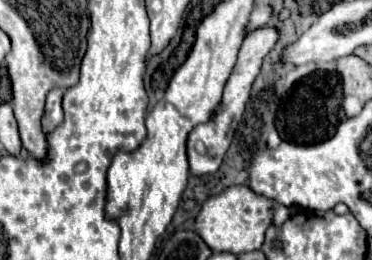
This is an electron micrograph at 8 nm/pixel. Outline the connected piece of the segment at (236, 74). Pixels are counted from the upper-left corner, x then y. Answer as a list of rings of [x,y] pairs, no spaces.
[[[263,27],[263,29],[257,29],[257,31],[251,31],[249,35],[245,35],[243,43],[241,43],[241,49],[239,49],[239,55],[237,55],[237,63],[231,71],[231,77],[227,79],[225,83],[225,91],[223,91],[223,99],[221,103],[215,107],[211,119],[207,123],[201,123],[197,125],[191,133],[189,133],[189,139],[187,139],[187,159],[189,159],[189,173],[199,177],[199,175],[207,175],[207,173],[215,173],[231,145],[231,139],[235,135],[235,129],[243,117],[243,111],[245,111],[245,105],[247,105],[247,99],[249,99],[249,91],[251,91],[251,85],[261,69],[261,61],[263,57],[271,51],[271,47],[277,43],[279,39],[279,31],[273,29],[273,27]]]

